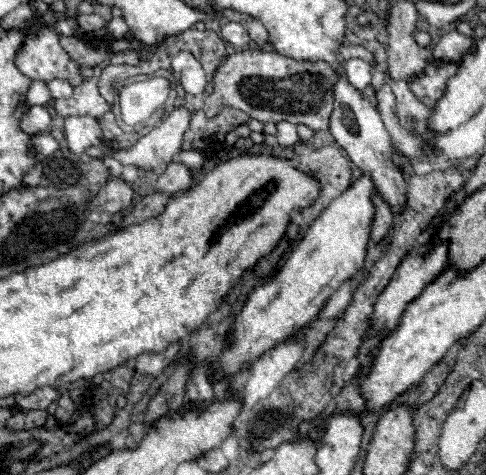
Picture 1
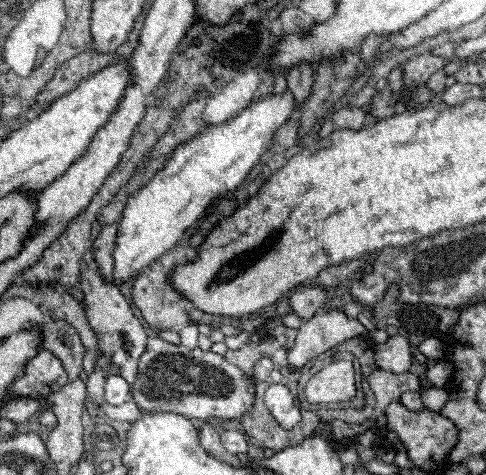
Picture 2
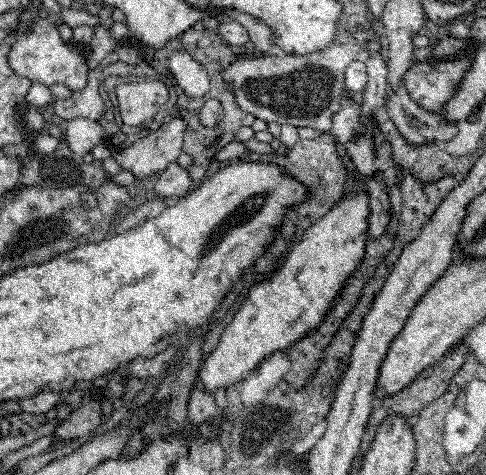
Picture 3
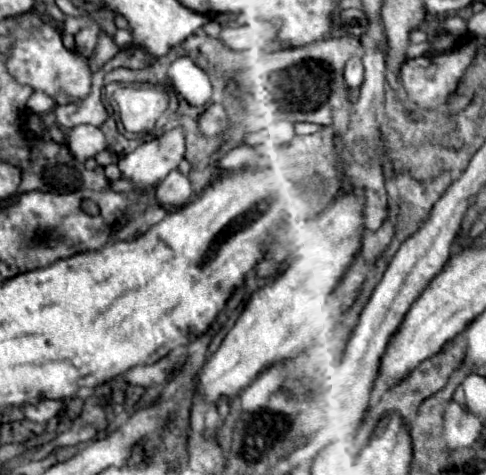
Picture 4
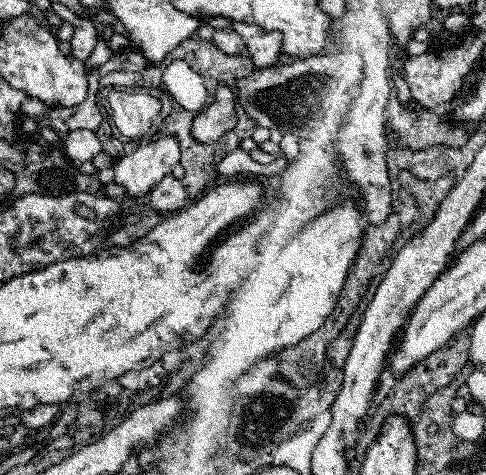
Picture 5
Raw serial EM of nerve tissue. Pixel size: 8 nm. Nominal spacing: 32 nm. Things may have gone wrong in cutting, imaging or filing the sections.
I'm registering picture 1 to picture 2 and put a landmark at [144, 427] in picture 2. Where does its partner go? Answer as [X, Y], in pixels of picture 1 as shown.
[325, 40]

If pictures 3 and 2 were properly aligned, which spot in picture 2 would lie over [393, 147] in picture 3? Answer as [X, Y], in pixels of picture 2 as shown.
[86, 314]

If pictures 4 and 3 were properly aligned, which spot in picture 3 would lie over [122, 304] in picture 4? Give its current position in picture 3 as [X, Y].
[120, 298]

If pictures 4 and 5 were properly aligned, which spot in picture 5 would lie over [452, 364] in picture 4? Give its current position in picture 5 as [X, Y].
[457, 361]

